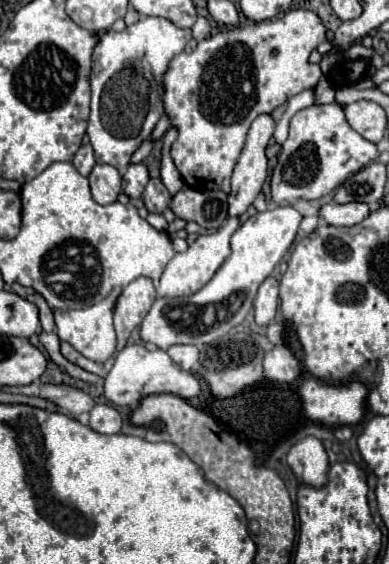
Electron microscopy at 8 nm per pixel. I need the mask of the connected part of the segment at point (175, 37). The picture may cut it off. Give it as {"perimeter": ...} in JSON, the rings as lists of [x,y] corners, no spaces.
{"perimeter":[[[143,17],[123,31],[107,31],[95,51],[91,69],[91,117],[87,135],[97,163],[125,169],[137,147],[151,137],[163,111],[163,75],[169,61],[191,39],[191,29],[181,29],[163,17]]]}

